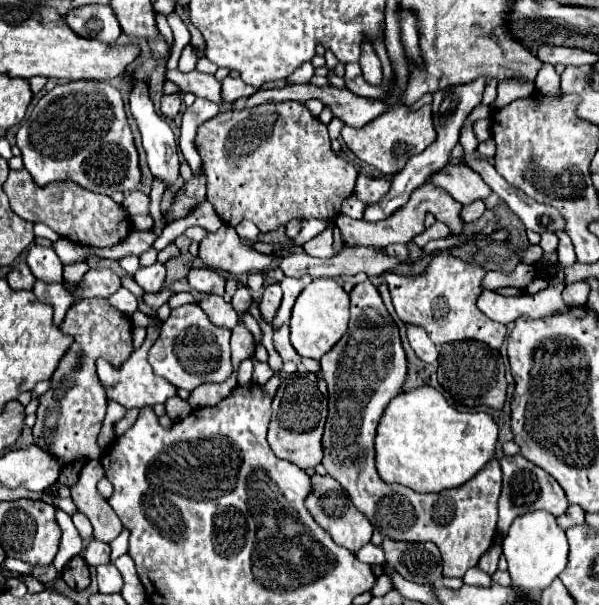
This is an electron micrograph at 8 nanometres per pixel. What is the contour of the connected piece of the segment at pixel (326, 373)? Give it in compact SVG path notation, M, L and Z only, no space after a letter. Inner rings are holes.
M370 281L358 283L350 291L350 301L352 301L350 307L352 315L350 315L348 331L344 333L340 343L336 343L336 347L332 347L332 351L328 351L328 355L320 359L320 371L324 381L328 383L328 399L330 399L330 413L322 439L324 445L322 465L336 481L340 481L340 485L348 491L352 503L360 507L360 511L384 537L392 537L396 541L432 541L442 553L444 577L462 577L464 571L478 565L478 559L482 557L484 551L488 551L488 547L494 541L496 521L498 521L498 497L502 487L500 463L498 459L492 459L484 469L480 469L480 473L476 473L462 487L444 489L442 493L430 493L430 495L416 493L404 485L388 485L380 479L374 467L376 427L390 399L402 391L408 363L400 343L398 327L394 325L390 313L386 311L378 289Z

